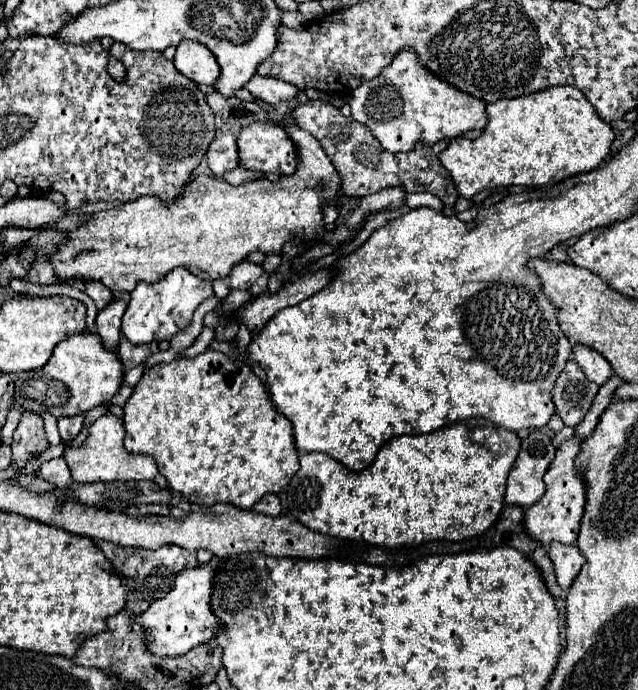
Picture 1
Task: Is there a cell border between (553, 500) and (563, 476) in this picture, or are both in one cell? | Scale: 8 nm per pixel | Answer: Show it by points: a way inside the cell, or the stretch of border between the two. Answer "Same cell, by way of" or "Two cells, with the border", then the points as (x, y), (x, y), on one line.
Same cell, by way of (557, 482)

